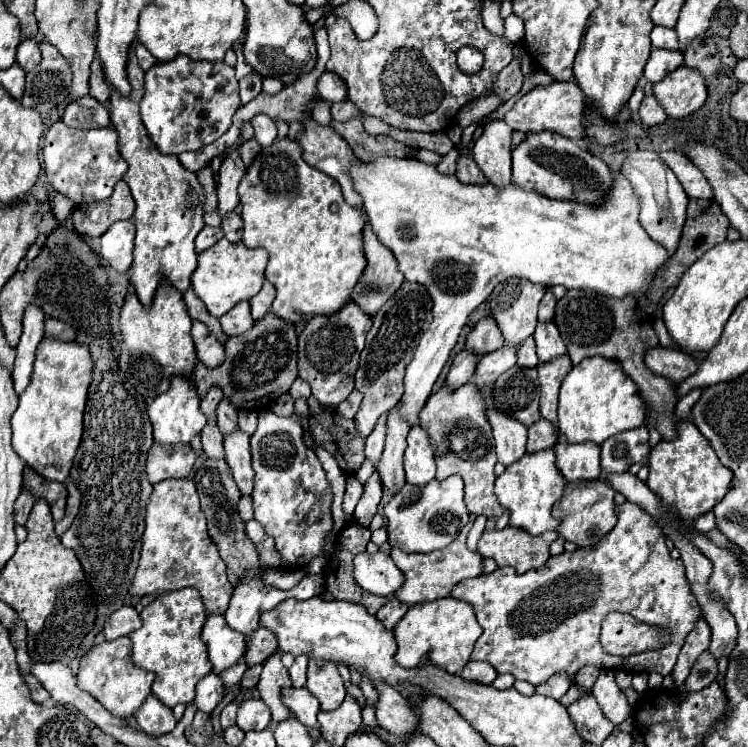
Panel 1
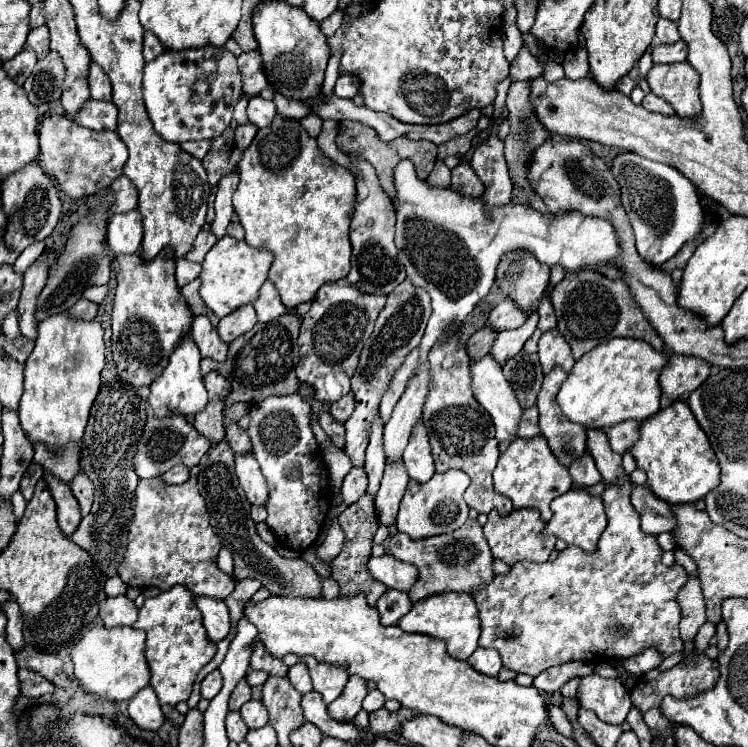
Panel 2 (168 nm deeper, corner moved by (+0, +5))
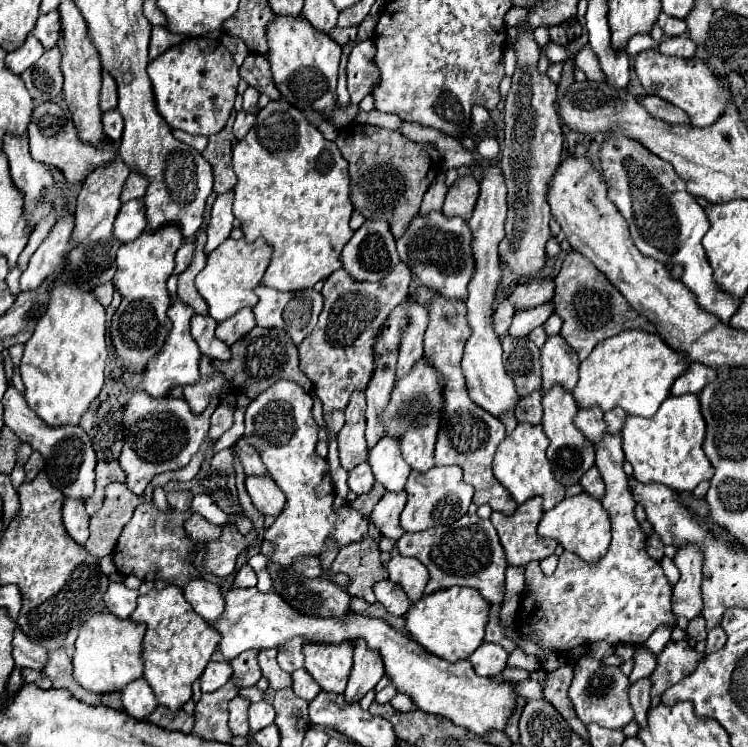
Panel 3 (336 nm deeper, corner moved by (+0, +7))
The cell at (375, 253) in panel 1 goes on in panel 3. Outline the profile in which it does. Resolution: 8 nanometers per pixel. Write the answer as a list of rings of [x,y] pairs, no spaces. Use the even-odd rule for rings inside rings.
[[[367,220],[359,230],[355,230],[353,238],[345,244],[341,252],[343,270],[347,270],[349,276],[353,276],[359,282],[381,282],[391,274],[391,270],[399,264],[399,256],[395,250],[395,238],[391,234],[391,228],[385,220]]]

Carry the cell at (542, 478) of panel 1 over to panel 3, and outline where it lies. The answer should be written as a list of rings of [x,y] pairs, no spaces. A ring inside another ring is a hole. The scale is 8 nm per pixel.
[[[519,424],[511,436],[507,436],[495,454],[493,460],[493,474],[499,480],[499,484],[509,490],[509,494],[515,498],[517,504],[523,504],[525,500],[533,498],[533,496],[541,496],[543,498],[543,510],[551,510],[555,508],[563,498],[565,498],[565,488],[559,486],[559,482],[553,476],[553,470],[547,462],[545,450],[547,450],[549,442],[547,436],[543,434],[541,426],[527,426],[527,424]]]

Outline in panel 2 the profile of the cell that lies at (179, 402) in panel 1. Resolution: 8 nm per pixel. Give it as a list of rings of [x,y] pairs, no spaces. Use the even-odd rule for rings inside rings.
[[[183,336],[181,344],[173,350],[173,354],[169,356],[169,364],[167,368],[161,372],[161,376],[149,386],[151,394],[149,394],[149,406],[153,410],[153,414],[157,418],[165,418],[169,414],[195,414],[199,410],[203,410],[207,406],[207,390],[203,386],[203,376],[199,372],[199,362],[201,362],[201,354],[199,348],[195,348],[195,342],[187,336]]]

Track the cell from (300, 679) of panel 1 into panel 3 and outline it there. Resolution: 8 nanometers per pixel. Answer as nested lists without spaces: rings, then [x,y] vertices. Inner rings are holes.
[[[305,668],[295,670],[291,676],[293,676],[293,686],[291,686],[291,688],[293,688],[293,692],[295,692],[299,698],[311,702],[311,700],[321,692],[319,684],[309,676],[309,672],[307,672]]]

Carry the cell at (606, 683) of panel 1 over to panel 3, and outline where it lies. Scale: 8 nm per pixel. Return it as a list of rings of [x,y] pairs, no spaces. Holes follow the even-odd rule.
[[[589,654],[579,658],[575,666],[575,678],[569,688],[569,698],[583,724],[595,722],[603,728],[623,728],[627,722],[633,720],[633,710],[629,706],[627,692],[629,692],[629,680],[627,676],[621,674],[617,666],[603,666]]]

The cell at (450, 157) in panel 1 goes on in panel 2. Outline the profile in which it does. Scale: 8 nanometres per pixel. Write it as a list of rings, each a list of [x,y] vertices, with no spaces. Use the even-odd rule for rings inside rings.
[[[437,160],[437,162],[435,162],[435,168],[433,168],[433,172],[429,174],[427,182],[429,182],[431,186],[439,186],[439,188],[449,188],[449,186],[451,186],[451,170],[445,166],[443,160]]]

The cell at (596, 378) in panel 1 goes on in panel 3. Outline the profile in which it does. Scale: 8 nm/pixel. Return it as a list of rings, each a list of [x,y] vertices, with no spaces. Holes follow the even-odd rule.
[[[623,330],[599,342],[593,352],[579,366],[579,382],[573,390],[573,398],[579,408],[599,406],[603,412],[623,408],[627,414],[651,418],[661,402],[669,396],[671,384],[687,368],[687,356],[679,354],[657,336],[643,330]]]

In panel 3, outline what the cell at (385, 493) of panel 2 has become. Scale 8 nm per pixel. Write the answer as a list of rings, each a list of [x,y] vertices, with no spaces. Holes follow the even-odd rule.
[[[405,490],[401,492],[385,492],[385,496],[375,504],[373,512],[371,512],[371,522],[381,530],[383,536],[399,540],[405,532],[399,526],[399,514],[405,506]]]

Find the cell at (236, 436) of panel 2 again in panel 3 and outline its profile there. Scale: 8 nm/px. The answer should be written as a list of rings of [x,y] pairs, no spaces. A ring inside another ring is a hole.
[[[243,436],[233,444],[233,448],[235,448],[237,458],[241,460],[241,466],[243,466],[247,476],[251,476],[251,474],[267,474],[267,468],[263,466],[263,462],[259,458],[259,452],[253,446],[249,446]]]

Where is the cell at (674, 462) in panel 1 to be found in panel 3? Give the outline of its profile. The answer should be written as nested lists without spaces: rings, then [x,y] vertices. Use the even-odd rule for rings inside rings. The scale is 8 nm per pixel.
[[[669,396],[655,416],[629,416],[623,432],[623,452],[633,464],[633,478],[643,484],[665,484],[675,492],[693,492],[703,480],[711,480],[713,466],[703,452],[705,422],[697,396]]]

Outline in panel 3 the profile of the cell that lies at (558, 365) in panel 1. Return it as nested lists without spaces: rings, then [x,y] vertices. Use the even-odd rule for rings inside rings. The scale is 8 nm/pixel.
[[[553,386],[551,390],[547,390],[543,394],[543,422],[541,424],[549,438],[547,458],[551,462],[555,478],[565,486],[577,484],[579,478],[595,464],[595,448],[591,442],[587,442],[583,432],[579,428],[575,428],[575,422],[573,422],[575,414],[577,414],[575,400],[573,400],[571,392],[565,390],[563,386]]]

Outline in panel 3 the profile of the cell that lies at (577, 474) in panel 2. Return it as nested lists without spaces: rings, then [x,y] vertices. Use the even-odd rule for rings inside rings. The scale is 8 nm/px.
[[[593,466],[591,470],[583,474],[581,486],[585,492],[565,498],[563,502],[559,502],[559,506],[545,512],[545,516],[539,522],[539,534],[555,538],[565,550],[581,556],[587,562],[597,562],[607,552],[609,538],[611,538],[609,536],[609,514],[597,500],[597,498],[603,498],[605,494],[605,486],[603,486],[597,466]]]

